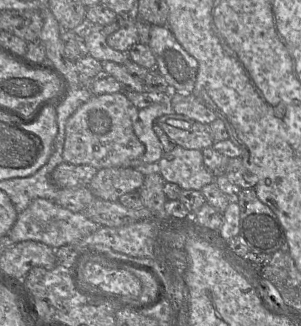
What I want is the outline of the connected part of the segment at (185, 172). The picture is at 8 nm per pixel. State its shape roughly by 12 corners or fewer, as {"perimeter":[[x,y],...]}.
{"perimeter":[[176,145],[156,170],[166,182],[198,190],[215,181],[202,150]]}

